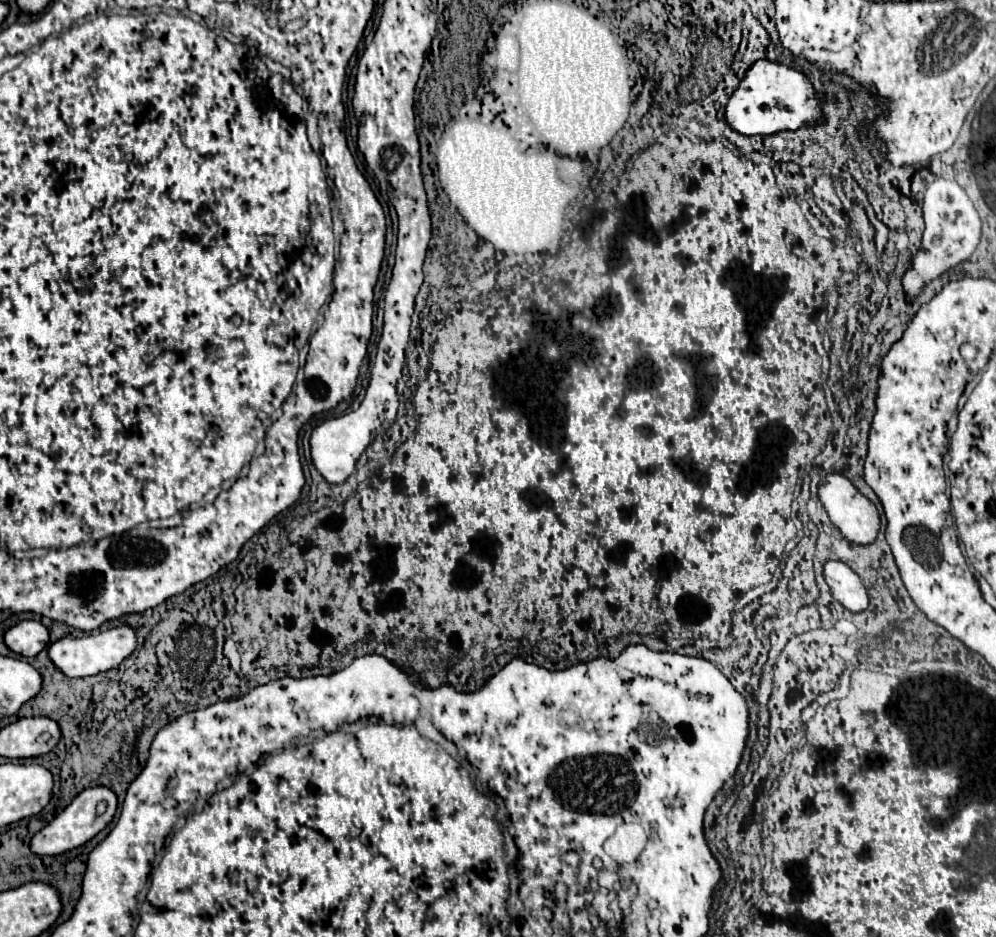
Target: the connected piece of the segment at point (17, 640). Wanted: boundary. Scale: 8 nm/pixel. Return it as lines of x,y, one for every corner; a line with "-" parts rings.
24,620
16,626
12,626
6,632
4,640
12,652
16,652
20,656
36,656
38,652
42,652
48,646
50,634
42,622

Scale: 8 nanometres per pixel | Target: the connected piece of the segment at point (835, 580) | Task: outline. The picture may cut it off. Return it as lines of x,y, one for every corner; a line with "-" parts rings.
830,560
824,564
824,580
836,602
850,612
862,612
868,608
868,594
860,576
844,562

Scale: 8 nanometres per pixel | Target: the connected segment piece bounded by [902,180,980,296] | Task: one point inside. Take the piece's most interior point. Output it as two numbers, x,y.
952,233

